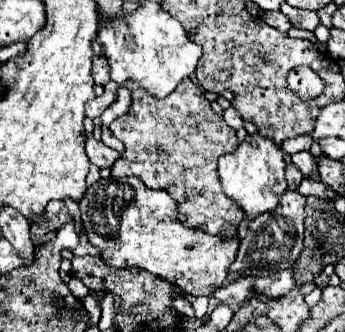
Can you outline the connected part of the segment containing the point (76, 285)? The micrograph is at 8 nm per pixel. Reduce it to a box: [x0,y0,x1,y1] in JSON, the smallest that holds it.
[67,277,89,307]

